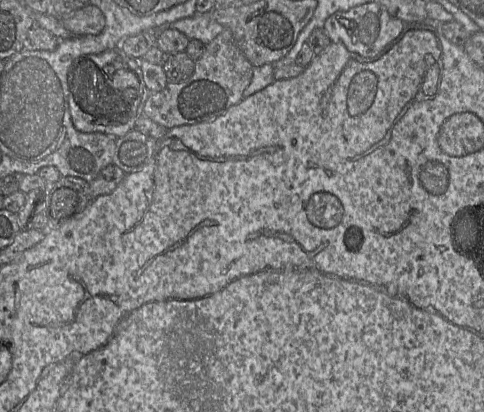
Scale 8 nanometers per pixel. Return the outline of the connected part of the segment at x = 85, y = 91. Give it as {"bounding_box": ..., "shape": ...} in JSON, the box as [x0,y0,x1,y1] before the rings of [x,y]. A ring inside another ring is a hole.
{"bounding_box":[68,48,156,137],"shape":[[[119,48],[108,50],[100,54],[86,55],[86,56],[77,58],[71,65],[68,72],[68,87],[69,87],[69,110],[71,114],[71,120],[75,129],[83,133],[97,132],[97,133],[104,133],[109,136],[115,136],[115,137],[122,137],[125,134],[127,134],[129,131],[134,129],[137,120],[142,114],[144,114],[143,109],[145,106],[145,102],[149,97],[150,93],[156,93],[156,92],[151,92],[146,87],[143,75],[142,75],[142,70],[140,68],[139,60],[126,56],[126,54],[124,54]]]}

